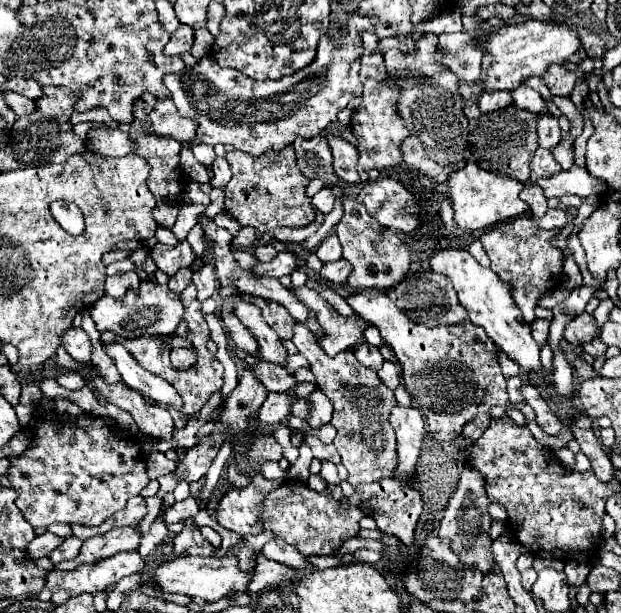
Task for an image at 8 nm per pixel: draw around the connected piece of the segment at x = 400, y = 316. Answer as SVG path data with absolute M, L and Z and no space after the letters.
M366 289L354 297L348 299L348 305L366 321L370 321L372 325L376 325L382 333L382 337L386 339L386 343L392 347L392 351L396 353L404 375L402 375L402 383L404 387L410 391L412 395L412 405L418 407L428 423L428 435L436 441L454 441L456 437L462 435L464 425L478 413L486 413L490 411L490 407L500 405L508 411L508 417L516 419L518 425L526 425L526 417L520 411L514 411L508 407L508 393L506 393L506 379L500 371L498 365L498 349L496 345L492 345L492 341L488 341L488 335L484 333L484 329L472 325L470 321L462 321L458 325L448 325L448 327L426 327L422 323L414 323L410 321L388 297L382 289Z

